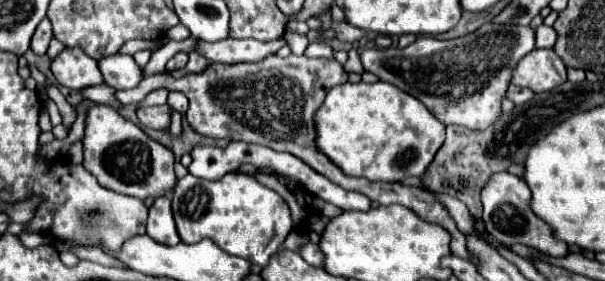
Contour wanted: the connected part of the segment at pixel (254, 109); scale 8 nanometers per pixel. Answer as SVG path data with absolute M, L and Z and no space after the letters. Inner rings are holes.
M268 54L264 60L254 64L216 64L202 74L190 74L186 78L172 78L166 74L145 76L132 90L116 92L116 98L122 104L138 104L154 90L164 88L168 92L176 90L188 96L188 124L202 136L208 138L226 138L226 140L246 140L252 144L270 146L272 150L284 150L298 156L310 168L340 184L346 190L356 190L366 194L370 200L376 200L382 206L402 204L418 214L422 220L440 224L450 232L450 248L454 256L472 260L466 250L466 236L456 228L456 222L450 218L446 208L428 192L414 186L402 184L384 184L370 182L364 178L350 178L340 172L324 154L320 154L314 146L314 112L320 108L328 90L336 84L348 82L346 70L334 58L306 58L306 56L288 56L280 58L276 54Z

